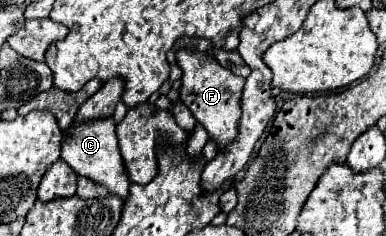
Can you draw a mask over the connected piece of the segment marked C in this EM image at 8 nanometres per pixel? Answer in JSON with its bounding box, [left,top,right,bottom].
[61,117,129,199]

